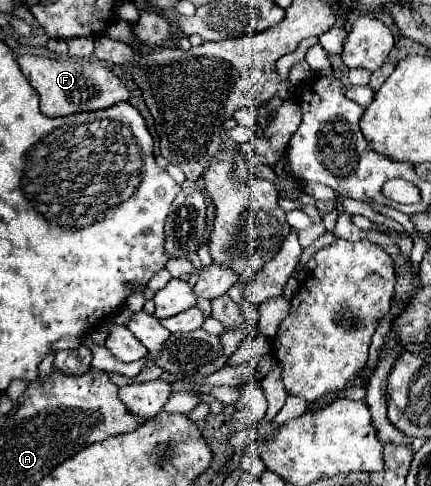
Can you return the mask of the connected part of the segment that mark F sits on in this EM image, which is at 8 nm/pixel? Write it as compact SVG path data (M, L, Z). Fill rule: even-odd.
M21 55L17 59L23 75L29 79L33 89L39 93L39 107L45 117L73 115L81 111L101 111L109 109L121 101L129 101L131 93L125 83L103 67L99 61L89 59L47 59L37 55Z

